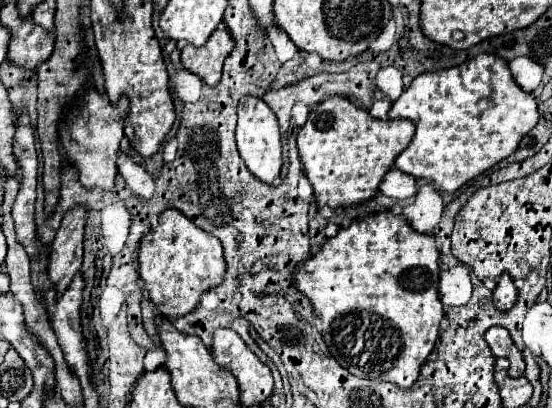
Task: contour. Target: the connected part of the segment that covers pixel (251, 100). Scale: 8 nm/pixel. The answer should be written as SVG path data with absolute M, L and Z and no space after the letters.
M256 96L240 98L236 142L238 142L238 152L246 162L248 170L258 180L272 184L272 180L280 174L280 168L282 168L282 142L280 142L280 128L278 128L276 114L268 108L268 104L262 98L256 98Z

